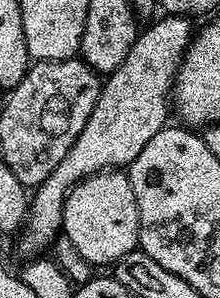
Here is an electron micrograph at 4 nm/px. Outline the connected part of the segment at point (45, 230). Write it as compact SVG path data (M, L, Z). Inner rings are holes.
M161 16L146 30L144 27L131 44L131 52L127 52L123 64L119 64L119 68L112 70L102 81L95 108L91 108L91 116L87 116L83 132L79 132L67 156L59 160L55 172L51 172L51 176L47 176L47 180L32 191L29 215L16 239L18 248L29 254L25 256L40 255L57 241L62 233L65 198L73 186L102 170L128 168L135 156L143 152L147 140L151 140L151 136L155 136L155 132L162 130L170 121L173 79L195 33L195 26L189 22L192 21L185 16Z

